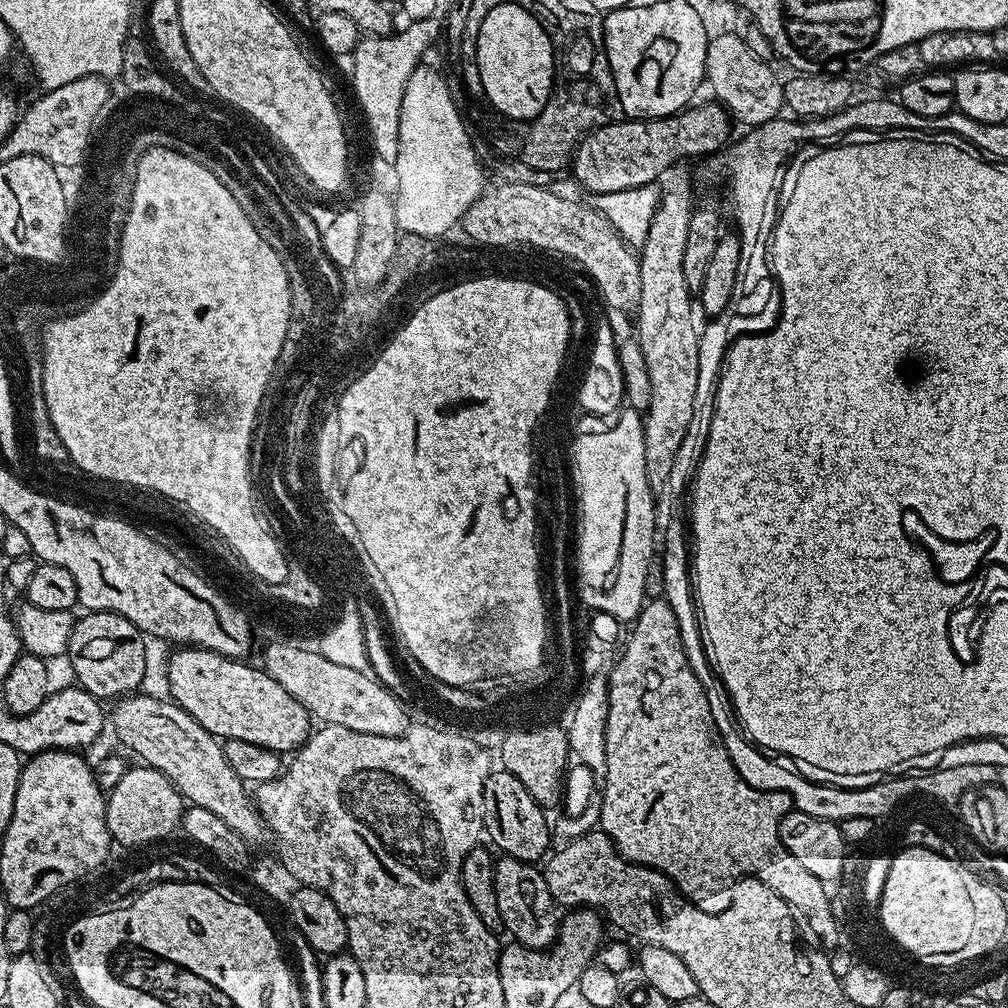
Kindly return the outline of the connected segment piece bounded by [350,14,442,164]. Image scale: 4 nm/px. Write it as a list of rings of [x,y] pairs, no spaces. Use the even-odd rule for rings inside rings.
[[[439,15],[409,21],[404,34],[362,38],[353,52],[352,82],[358,102],[366,114],[373,153],[396,164],[398,158],[398,126],[400,125],[402,94],[410,74],[419,67],[420,58],[439,38],[442,22]]]

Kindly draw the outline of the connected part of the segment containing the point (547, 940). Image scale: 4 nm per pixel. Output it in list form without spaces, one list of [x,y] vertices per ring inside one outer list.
[[[501,855],[494,864],[494,890],[503,931],[508,931],[519,947],[547,950],[555,944],[561,917],[556,916],[556,899],[546,886],[543,871],[535,863]]]

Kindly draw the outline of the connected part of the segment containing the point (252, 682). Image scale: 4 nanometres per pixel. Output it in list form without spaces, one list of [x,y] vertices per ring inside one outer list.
[[[180,646],[169,655],[168,676],[168,696],[179,708],[186,710],[186,714],[193,716],[211,736],[250,742],[254,746],[269,748],[271,752],[285,754],[299,749],[310,735],[310,717],[302,702],[286,694],[286,690],[282,690],[282,686],[278,686],[278,682],[274,682],[263,667],[251,668],[243,659],[232,659],[205,648]]]

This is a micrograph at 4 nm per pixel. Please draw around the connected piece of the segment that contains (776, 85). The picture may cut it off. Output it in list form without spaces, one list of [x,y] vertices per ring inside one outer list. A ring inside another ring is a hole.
[[[725,34],[709,39],[704,78],[707,87],[712,87],[712,92],[716,95],[713,97],[723,104],[737,125],[755,126],[777,119],[785,111],[784,84],[772,73],[772,66],[769,61],[750,54],[743,35]]]

